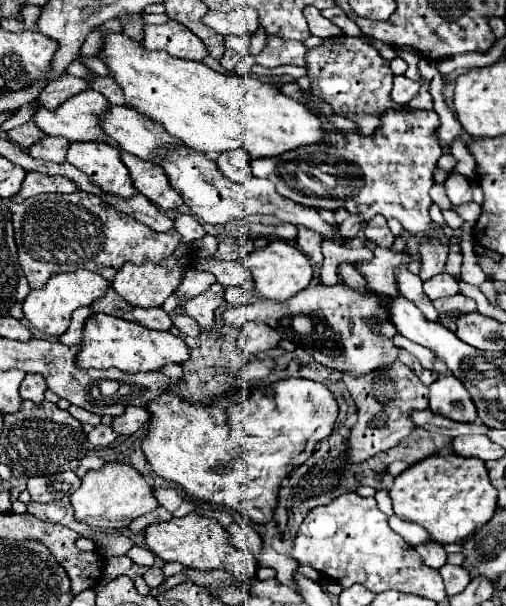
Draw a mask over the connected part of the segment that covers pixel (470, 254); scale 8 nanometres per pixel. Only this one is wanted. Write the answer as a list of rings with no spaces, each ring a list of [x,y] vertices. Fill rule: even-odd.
[[[463,234],[460,243],[462,249],[462,265],[461,265],[461,281],[467,285],[475,285],[479,287],[483,281],[487,281],[487,275],[479,269],[479,265],[475,263],[474,244],[470,242],[471,235]]]

